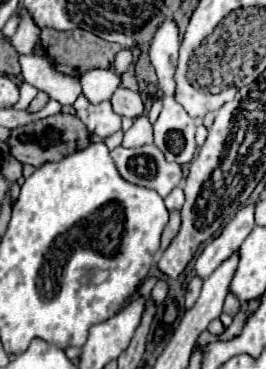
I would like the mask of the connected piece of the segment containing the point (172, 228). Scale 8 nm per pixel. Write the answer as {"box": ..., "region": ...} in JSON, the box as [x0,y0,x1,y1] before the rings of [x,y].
{"box":[161,211,181,251],"region":[[[171,211],[171,219],[163,231],[163,237],[161,237],[161,251],[165,251],[171,243],[171,239],[177,235],[179,231],[179,225],[181,225],[181,217],[179,217],[179,211]]]}

